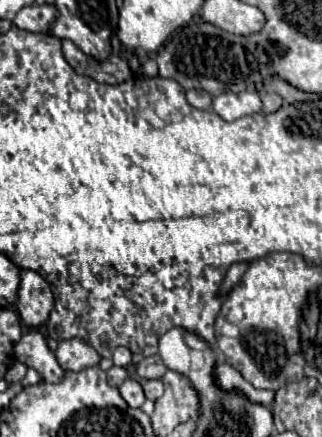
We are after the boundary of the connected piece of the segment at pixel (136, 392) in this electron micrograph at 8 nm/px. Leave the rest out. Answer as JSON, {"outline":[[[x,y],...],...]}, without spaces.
{"outline":[[[127,379],[121,387],[121,397],[127,401],[129,407],[141,407],[143,401],[145,401],[145,395],[143,395],[143,389],[141,385],[135,381],[135,379]]]}

